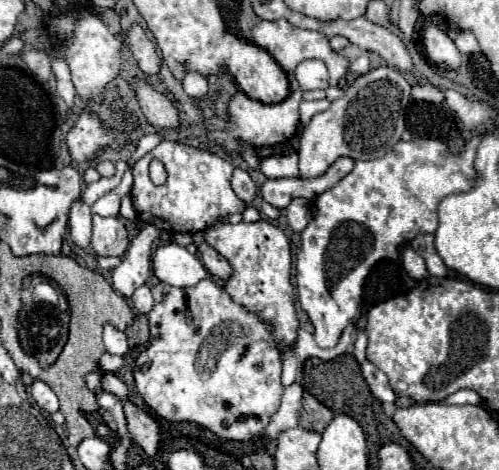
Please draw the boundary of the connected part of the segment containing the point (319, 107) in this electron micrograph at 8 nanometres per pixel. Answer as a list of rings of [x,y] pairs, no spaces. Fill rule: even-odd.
[[[321,99],[321,101],[303,101],[300,104],[300,123],[302,125],[307,125],[311,121],[311,117],[315,113],[321,113],[329,107],[329,99]]]

